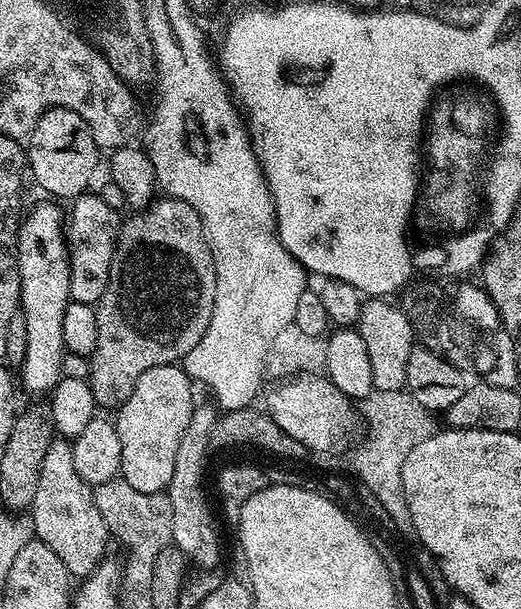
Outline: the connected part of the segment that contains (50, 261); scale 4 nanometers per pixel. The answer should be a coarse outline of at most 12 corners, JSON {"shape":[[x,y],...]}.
{"shape":[[39,203],[17,227],[19,382],[48,395],[67,353],[66,219]]}

